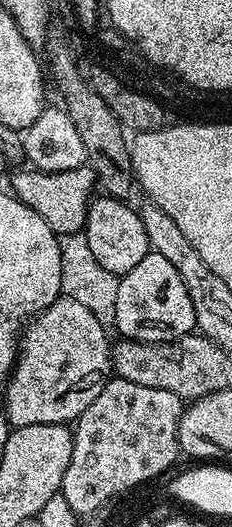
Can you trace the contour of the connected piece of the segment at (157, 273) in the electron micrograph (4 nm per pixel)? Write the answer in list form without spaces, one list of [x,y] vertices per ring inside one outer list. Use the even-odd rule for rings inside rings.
[[[149,252],[134,268],[129,268],[119,279],[116,298],[116,320],[114,329],[119,329],[124,339],[132,342],[177,342],[196,329],[193,300],[189,300],[189,288],[181,281],[181,276],[165,256]]]

